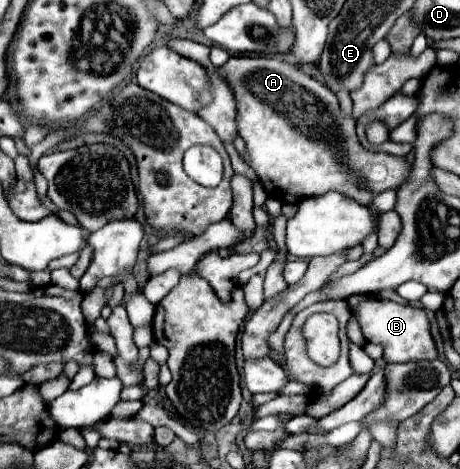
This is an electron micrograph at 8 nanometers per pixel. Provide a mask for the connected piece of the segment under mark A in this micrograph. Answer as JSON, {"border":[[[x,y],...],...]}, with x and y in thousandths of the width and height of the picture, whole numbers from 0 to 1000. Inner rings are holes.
{"border":[[[363,81],[363,102],[376,111],[389,111],[393,119],[411,128],[428,128],[446,149],[476,154],[489,175],[502,183],[511,222],[515,222],[515,277],[524,294],[533,299],[533,350],[550,358],[559,380],[572,397],[580,397],[580,409],[589,405],[589,418],[602,426],[615,426],[624,435],[641,435],[654,422],[693,418],[715,405],[733,405],[780,435],[802,439],[807,422],[837,405],[867,405],[872,392],[885,384],[893,354],[880,337],[846,333],[846,328],[820,328],[802,324],[780,307],[780,294],[772,286],[772,256],[750,252],[741,243],[737,217],[707,179],[685,171],[680,162],[663,158],[650,141],[615,132],[607,124],[498,124],[485,145],[467,145],[454,132],[454,102],[402,81]]]}

